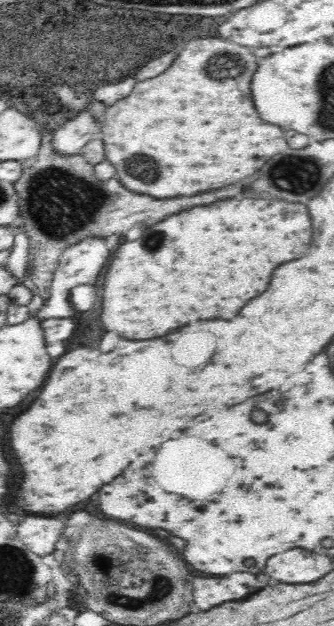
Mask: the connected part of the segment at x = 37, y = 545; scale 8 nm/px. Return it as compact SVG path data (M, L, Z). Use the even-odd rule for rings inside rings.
M25 516L23 522L16 525L16 531L23 544L43 557L55 552L55 546L64 532L64 526L65 523L57 518Z

